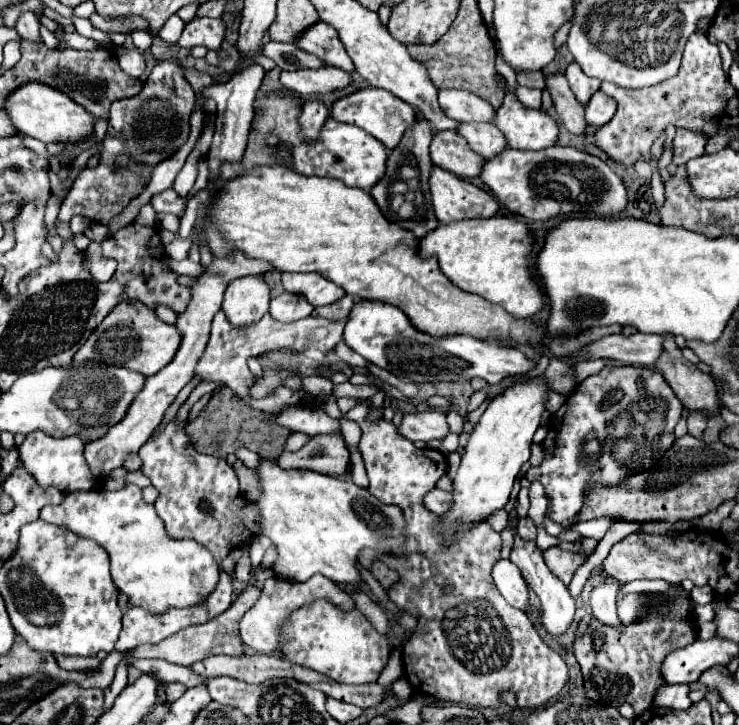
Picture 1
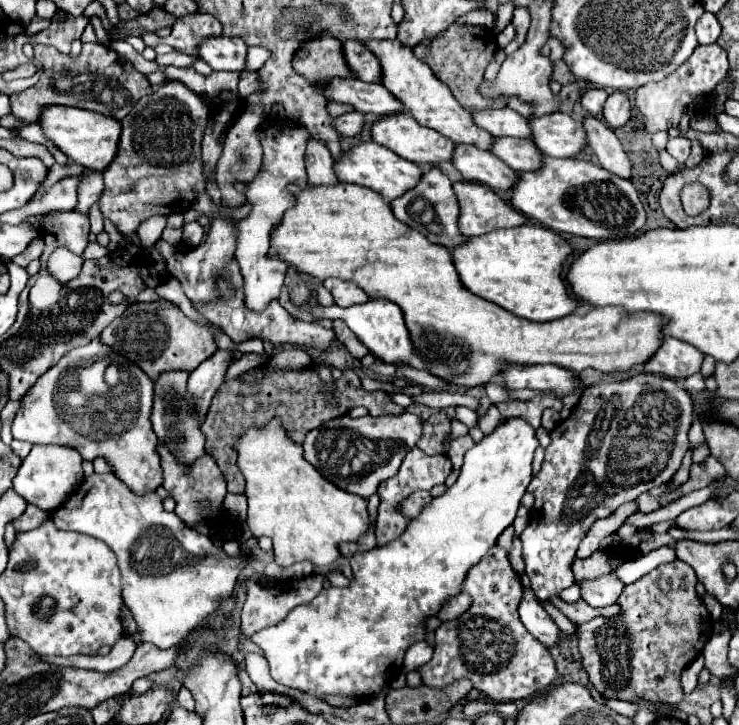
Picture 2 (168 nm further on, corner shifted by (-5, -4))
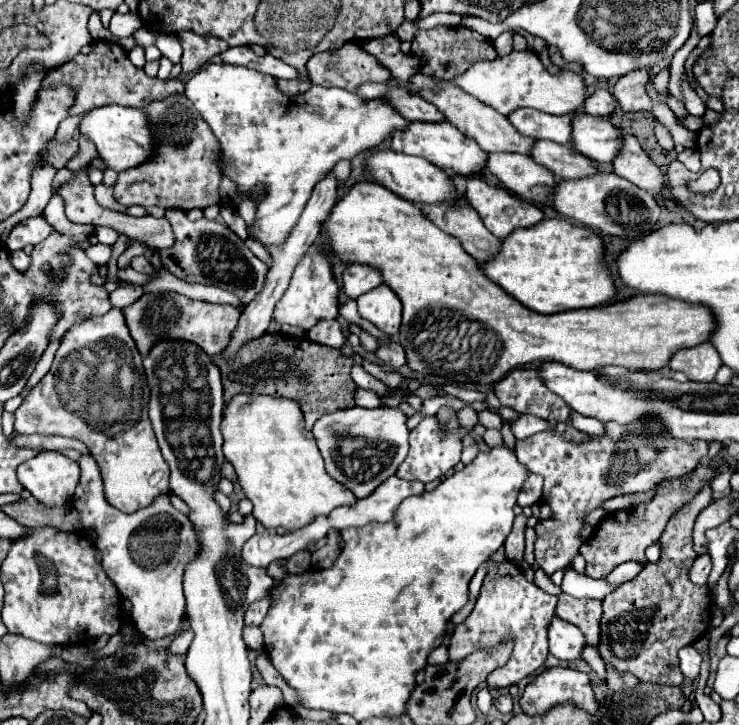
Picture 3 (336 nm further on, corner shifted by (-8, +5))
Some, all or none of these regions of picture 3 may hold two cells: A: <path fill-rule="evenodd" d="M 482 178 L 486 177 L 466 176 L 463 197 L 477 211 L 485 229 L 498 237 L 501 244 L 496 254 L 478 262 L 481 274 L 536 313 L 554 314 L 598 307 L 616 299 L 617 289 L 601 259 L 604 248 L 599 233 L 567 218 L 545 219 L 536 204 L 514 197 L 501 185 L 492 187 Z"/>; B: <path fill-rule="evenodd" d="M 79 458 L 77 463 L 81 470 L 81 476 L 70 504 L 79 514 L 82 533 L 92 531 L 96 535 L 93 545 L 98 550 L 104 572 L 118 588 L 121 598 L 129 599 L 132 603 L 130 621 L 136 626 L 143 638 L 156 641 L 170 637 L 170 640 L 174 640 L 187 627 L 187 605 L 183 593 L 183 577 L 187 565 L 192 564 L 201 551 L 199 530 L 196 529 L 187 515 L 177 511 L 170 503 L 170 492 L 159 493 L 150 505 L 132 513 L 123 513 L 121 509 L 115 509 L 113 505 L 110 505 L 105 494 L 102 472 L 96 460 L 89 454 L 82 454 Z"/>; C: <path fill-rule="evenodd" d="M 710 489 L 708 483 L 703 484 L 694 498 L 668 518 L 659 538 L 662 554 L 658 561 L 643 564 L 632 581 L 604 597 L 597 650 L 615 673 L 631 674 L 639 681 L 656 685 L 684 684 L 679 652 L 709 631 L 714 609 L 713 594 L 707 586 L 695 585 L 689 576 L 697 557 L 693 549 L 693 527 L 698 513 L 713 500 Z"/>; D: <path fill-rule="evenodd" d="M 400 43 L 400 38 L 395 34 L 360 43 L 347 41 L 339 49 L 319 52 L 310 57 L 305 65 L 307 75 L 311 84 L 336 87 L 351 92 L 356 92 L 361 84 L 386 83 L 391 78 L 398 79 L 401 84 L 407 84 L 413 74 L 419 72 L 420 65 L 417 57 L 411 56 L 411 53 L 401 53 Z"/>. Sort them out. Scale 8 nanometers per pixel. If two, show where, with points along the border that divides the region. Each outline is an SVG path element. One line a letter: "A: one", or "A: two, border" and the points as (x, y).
A: two, border (543, 218), (530, 226), (515, 227), (501, 240)
B: one
C: one
D: two, border (360, 43), (360, 47), (364, 51), (369, 52), (387, 70), (391, 77)

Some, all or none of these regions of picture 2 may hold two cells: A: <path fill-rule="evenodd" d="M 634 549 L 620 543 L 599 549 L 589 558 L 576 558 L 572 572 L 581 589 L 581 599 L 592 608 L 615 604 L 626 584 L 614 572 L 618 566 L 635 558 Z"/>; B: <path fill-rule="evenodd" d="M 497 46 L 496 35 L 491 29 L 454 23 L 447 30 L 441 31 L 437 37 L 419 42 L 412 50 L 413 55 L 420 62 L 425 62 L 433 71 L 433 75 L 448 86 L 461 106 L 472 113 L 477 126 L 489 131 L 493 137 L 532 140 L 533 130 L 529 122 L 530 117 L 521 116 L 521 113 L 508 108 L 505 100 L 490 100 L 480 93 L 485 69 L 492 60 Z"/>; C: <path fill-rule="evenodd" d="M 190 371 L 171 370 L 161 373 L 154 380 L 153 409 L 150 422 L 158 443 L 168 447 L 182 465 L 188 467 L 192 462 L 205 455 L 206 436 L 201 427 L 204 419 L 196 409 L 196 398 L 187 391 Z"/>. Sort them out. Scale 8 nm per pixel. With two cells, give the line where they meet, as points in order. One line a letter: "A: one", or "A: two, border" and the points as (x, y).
A: two, border (613, 573), (605, 573), (597, 577), (577, 580)
B: two, border (505, 106), (499, 108), (487, 107), (471, 112)
C: one

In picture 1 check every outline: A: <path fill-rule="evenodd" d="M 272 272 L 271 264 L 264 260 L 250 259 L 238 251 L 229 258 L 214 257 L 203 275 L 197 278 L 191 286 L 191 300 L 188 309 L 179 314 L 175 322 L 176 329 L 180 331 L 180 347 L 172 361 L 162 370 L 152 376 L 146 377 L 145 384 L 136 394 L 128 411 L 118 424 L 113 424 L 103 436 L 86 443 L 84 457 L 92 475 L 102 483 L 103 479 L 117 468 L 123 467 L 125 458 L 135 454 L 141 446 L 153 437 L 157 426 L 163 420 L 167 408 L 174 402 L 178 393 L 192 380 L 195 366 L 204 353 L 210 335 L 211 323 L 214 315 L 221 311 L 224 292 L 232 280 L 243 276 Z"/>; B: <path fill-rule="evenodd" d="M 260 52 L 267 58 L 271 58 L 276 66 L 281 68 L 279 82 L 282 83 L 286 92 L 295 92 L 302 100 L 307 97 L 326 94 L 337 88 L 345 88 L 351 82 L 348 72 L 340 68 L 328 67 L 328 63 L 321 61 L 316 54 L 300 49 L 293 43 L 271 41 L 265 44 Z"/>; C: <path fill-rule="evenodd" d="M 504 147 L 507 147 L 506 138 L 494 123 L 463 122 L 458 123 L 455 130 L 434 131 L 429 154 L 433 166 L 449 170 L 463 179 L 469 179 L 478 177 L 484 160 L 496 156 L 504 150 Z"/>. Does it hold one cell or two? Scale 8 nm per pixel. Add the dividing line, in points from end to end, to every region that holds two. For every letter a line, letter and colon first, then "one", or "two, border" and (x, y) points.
A: one
B: two, border (327, 67), (319, 67), (317, 69), (303, 67), (281, 70)
C: two, border (454, 131), (473, 151), (484, 159)

